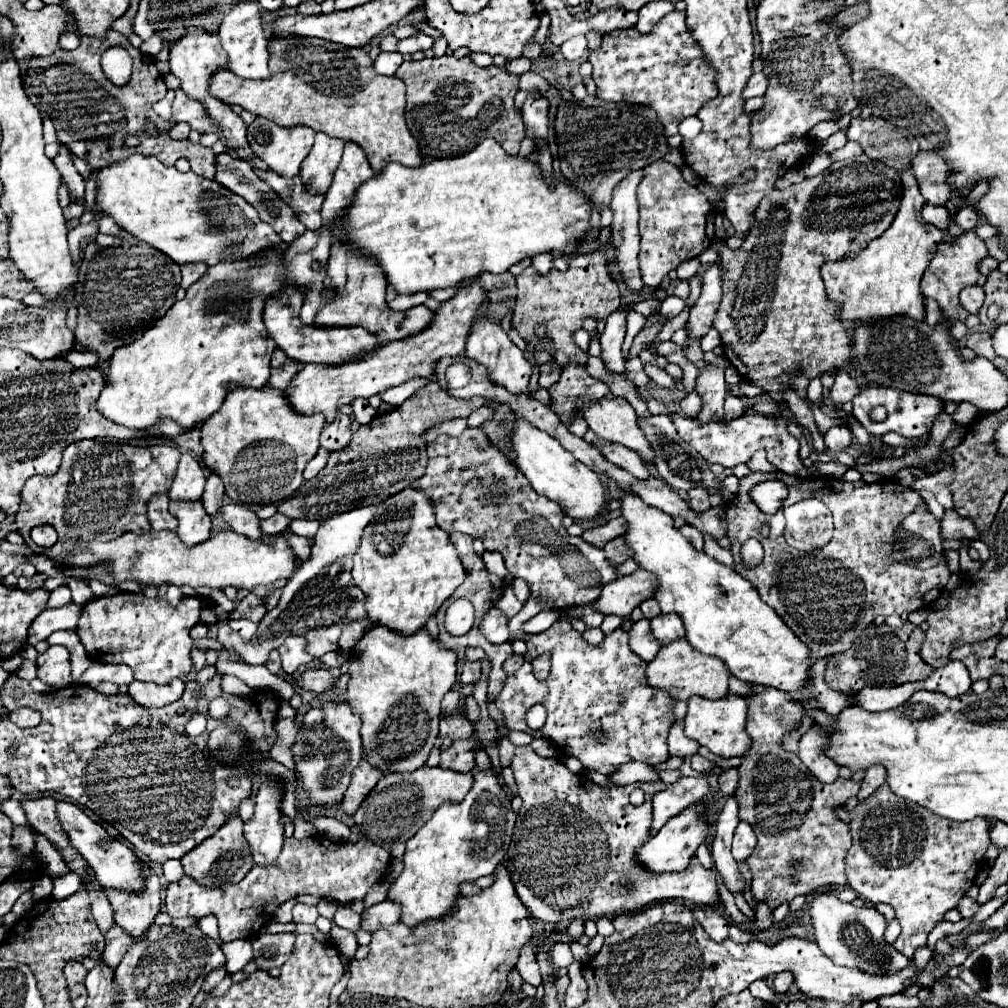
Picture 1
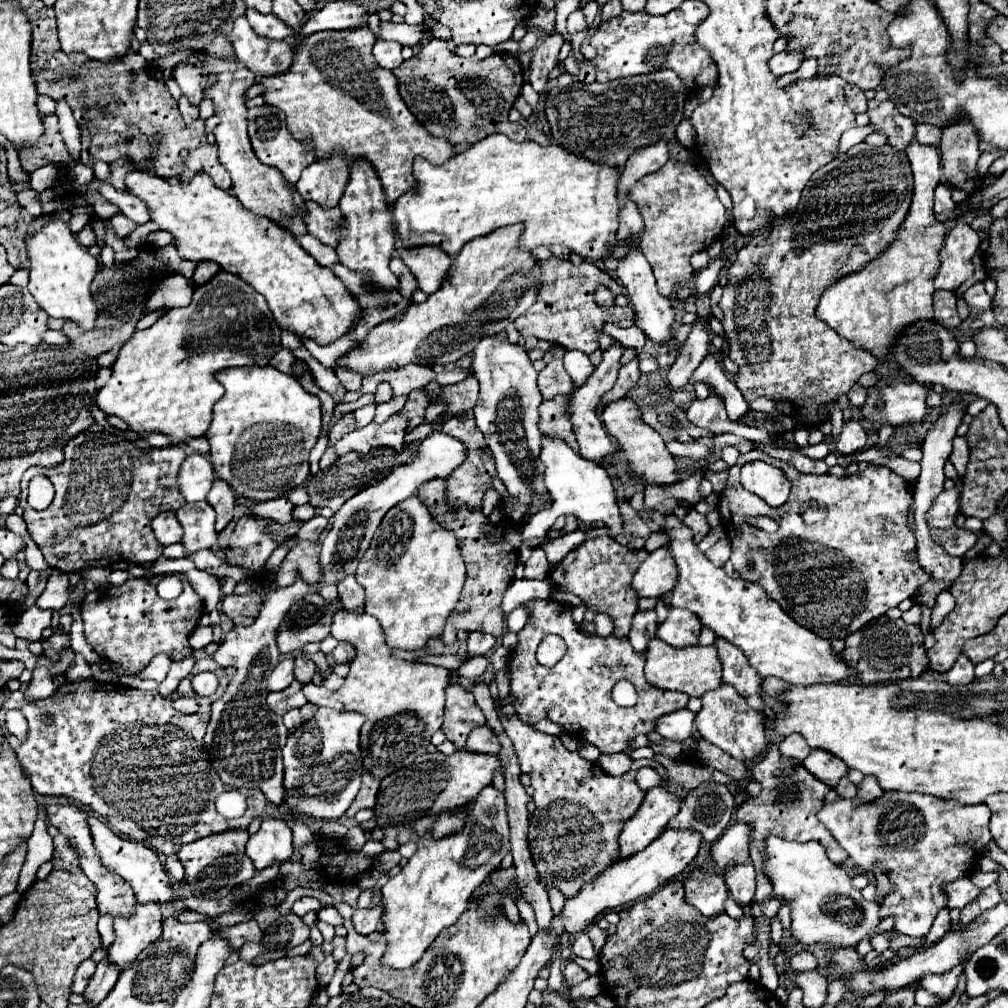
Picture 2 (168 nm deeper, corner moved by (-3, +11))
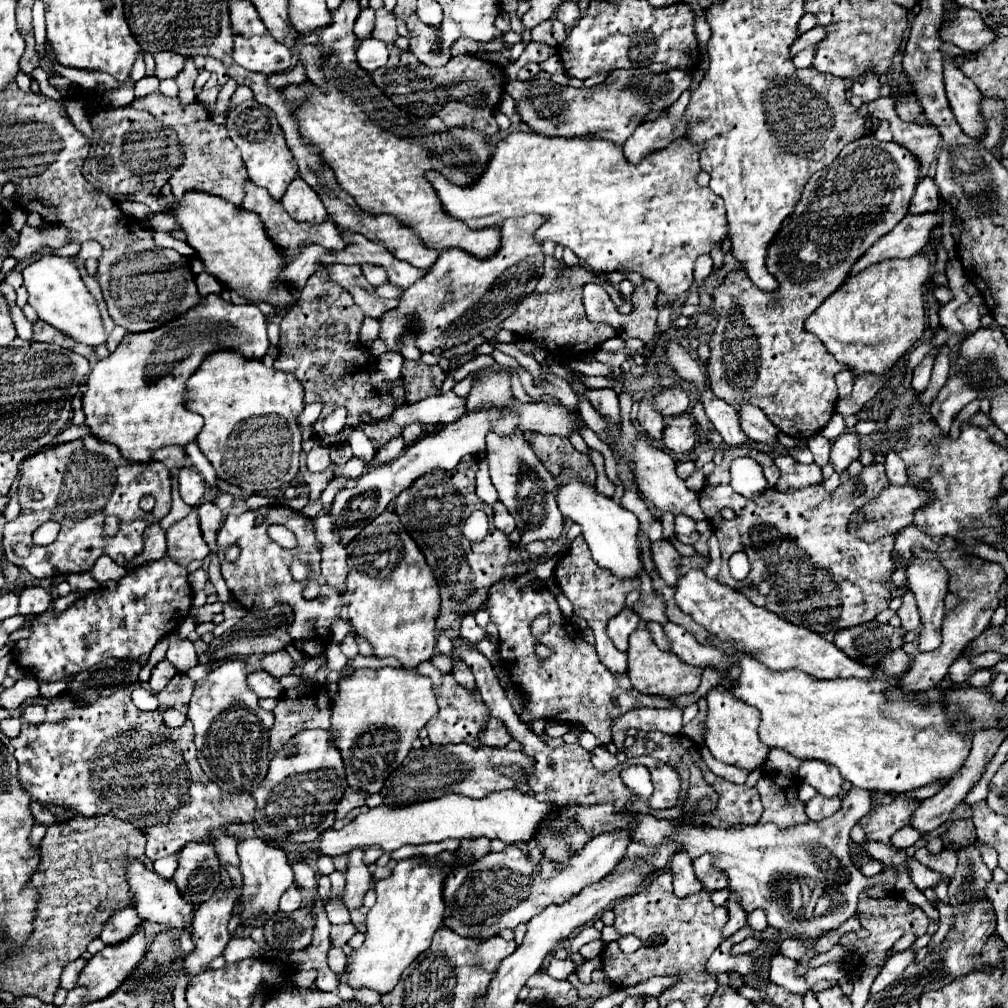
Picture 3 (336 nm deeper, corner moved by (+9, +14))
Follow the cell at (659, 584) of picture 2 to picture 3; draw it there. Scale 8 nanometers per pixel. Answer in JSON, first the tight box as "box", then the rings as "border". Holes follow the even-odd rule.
{"box":[652,540,708,586],"border":[[[668,540],[652,542],[652,558],[658,568],[658,574],[664,578],[666,584],[672,584],[672,586],[676,584],[678,576],[682,576],[684,572],[688,572],[692,568],[706,568],[708,566],[708,558],[702,558],[698,554],[692,558],[680,556]]]}

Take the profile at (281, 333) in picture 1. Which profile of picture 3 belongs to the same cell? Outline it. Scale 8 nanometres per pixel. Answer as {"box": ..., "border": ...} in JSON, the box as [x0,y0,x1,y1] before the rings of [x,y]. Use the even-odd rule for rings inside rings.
{"box":[170,192,298,308],"border":[[[186,192],[184,198],[170,208],[170,214],[176,216],[182,230],[188,234],[186,242],[204,262],[206,272],[216,276],[222,284],[228,284],[232,292],[272,306],[288,308],[296,302],[298,292],[276,282],[280,270],[284,268],[284,256],[266,236],[264,226],[254,212],[236,210],[230,202],[206,192]]]}

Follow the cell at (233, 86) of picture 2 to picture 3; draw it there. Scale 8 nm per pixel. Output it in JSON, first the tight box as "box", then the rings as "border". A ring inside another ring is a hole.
{"box":[244,180,344,264],"border":[[[250,180],[246,182],[246,198],[244,198],[244,210],[250,210],[250,212],[256,212],[264,224],[264,230],[268,234],[268,238],[272,238],[272,242],[280,248],[280,250],[288,250],[292,246],[292,252],[284,252],[284,260],[286,264],[290,264],[294,258],[296,258],[296,252],[294,250],[300,250],[302,246],[306,244],[320,244],[322,248],[326,250],[344,250],[344,240],[340,236],[340,230],[338,226],[332,222],[332,220],[326,220],[322,224],[302,224],[302,222],[294,222],[288,212],[284,212],[282,204],[276,202],[264,188],[258,188],[256,184],[252,184]]]}

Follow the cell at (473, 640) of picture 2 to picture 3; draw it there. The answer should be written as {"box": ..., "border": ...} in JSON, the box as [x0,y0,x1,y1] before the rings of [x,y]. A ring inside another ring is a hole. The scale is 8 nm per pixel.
{"box":[460,614,486,642],"border":[[[466,614],[462,618],[462,624],[460,624],[460,636],[466,638],[466,640],[470,640],[470,642],[480,642],[486,636],[486,632],[484,632],[484,628],[480,628],[476,624],[474,614]]]}

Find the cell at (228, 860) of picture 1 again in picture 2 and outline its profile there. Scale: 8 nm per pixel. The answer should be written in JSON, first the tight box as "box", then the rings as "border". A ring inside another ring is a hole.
{"box":[178,829,256,899],"border":[[[246,829],[224,831],[220,835],[208,835],[208,839],[198,839],[194,843],[188,843],[178,851],[178,859],[186,869],[186,881],[190,883],[194,895],[206,899],[220,899],[228,893],[232,885],[240,885],[254,877],[256,873],[254,863],[252,859],[248,859],[244,851],[248,837],[250,835]]]}

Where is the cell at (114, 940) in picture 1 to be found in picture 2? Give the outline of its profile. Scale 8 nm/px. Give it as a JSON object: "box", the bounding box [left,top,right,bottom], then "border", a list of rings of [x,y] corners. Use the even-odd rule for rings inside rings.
{"box":[84,955,120,1005],"border":[[[104,955],[104,959],[98,963],[96,973],[92,975],[88,983],[88,989],[84,991],[84,999],[98,1005],[108,995],[108,991],[114,987],[118,975],[120,975],[118,967],[112,967],[112,963],[108,963],[108,955]]]}

